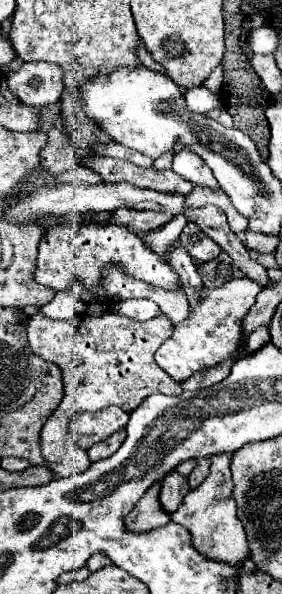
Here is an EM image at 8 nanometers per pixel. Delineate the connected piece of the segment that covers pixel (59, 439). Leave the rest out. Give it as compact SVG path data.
M104 312L104 316L76 316L72 320L48 320L42 314L34 314L28 322L28 342L32 352L36 352L38 356L42 356L48 362L54 362L58 368L62 368L62 376L64 376L64 398L60 402L60 406L56 408L56 412L48 418L48 422L42 428L42 456L46 458L46 462L50 464L50 470L58 476L74 476L78 472L84 472L90 466L88 454L72 440L72 436L68 434L68 422L84 410L96 412L100 408L106 406L120 406L126 412L132 412L134 408L138 408L138 404L148 398L154 392L162 392L166 396L180 396L182 388L180 384L176 384L154 360L156 350L168 340L168 336L172 336L172 322L160 314L148 322L136 322L132 318L126 316L118 316L114 312Z

